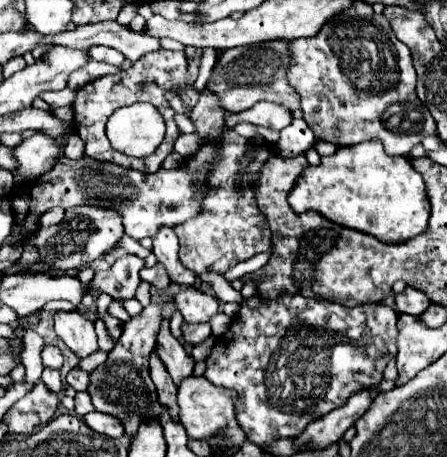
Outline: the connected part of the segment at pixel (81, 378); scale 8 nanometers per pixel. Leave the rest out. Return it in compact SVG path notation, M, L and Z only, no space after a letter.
M73 368L73 370L67 374L67 384L69 384L71 388L75 388L77 392L87 392L89 374L87 374L87 372L81 372L79 368Z

